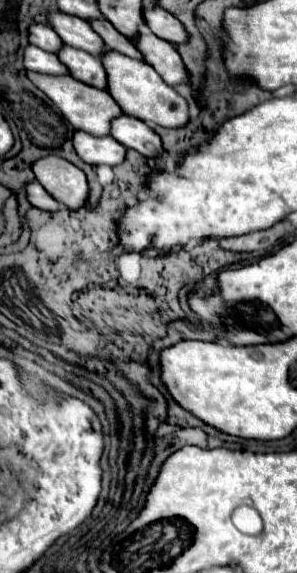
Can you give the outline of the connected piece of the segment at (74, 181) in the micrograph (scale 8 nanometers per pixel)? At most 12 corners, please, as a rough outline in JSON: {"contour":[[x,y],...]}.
{"contour":[[63,157],[37,159],[31,171],[69,209],[83,207],[87,179]]}

